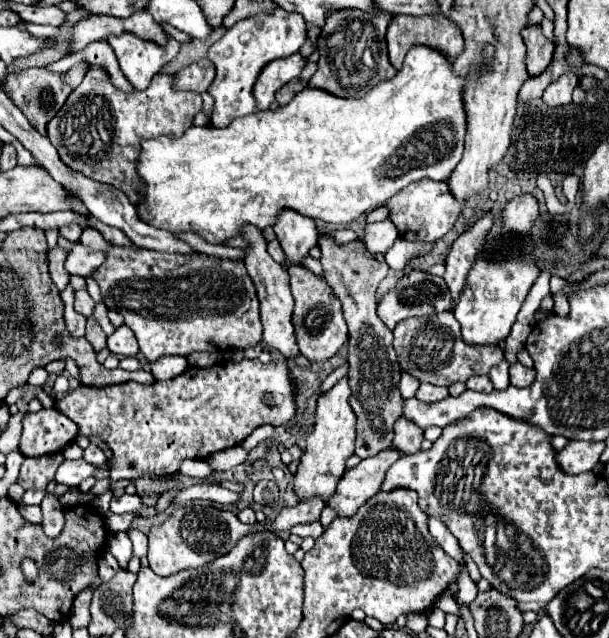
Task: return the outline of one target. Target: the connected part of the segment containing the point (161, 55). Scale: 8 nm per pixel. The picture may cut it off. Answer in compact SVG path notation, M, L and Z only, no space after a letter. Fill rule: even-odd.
M124 32L122 36L108 36L108 44L118 58L122 74L134 86L134 90L146 90L152 76L156 76L160 68L166 66L180 50L180 42L174 38L170 38L168 46L162 48L140 40L130 32Z

